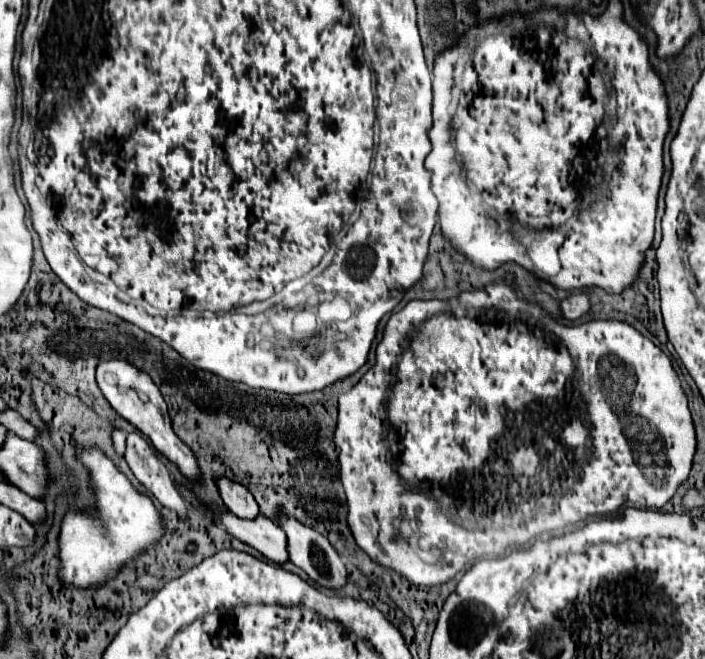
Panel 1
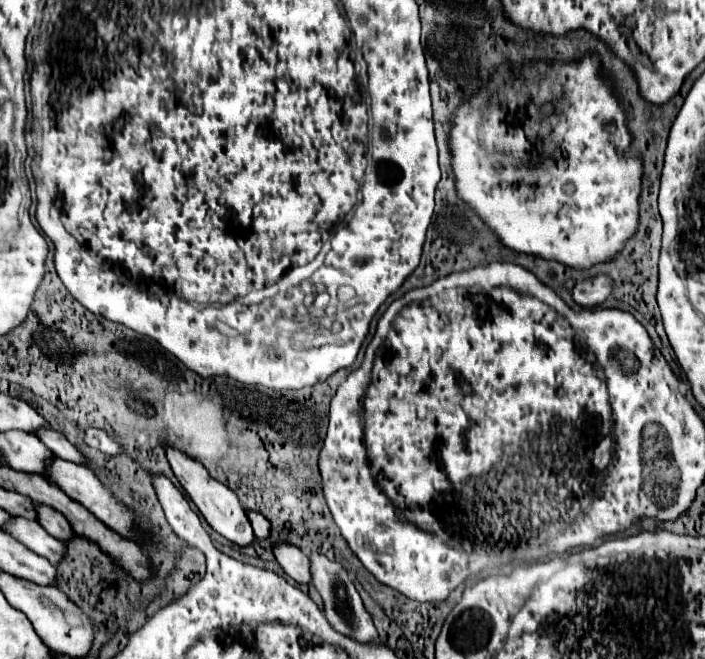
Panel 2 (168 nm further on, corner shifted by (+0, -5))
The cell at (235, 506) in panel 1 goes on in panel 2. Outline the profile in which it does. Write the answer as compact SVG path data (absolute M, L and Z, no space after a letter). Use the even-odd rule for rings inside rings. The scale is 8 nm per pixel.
M248 511L248 519L250 519L252 529L254 529L254 535L256 535L258 539L268 537L268 533L270 533L270 521L268 521L264 515L260 515L260 513L256 513L256 511Z

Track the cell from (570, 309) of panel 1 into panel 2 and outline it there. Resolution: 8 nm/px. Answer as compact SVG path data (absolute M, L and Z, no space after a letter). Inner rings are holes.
M598 275L594 279L576 283L576 287L572 289L572 299L576 305L584 309L592 309L604 303L610 293L612 293L612 281L606 275Z

